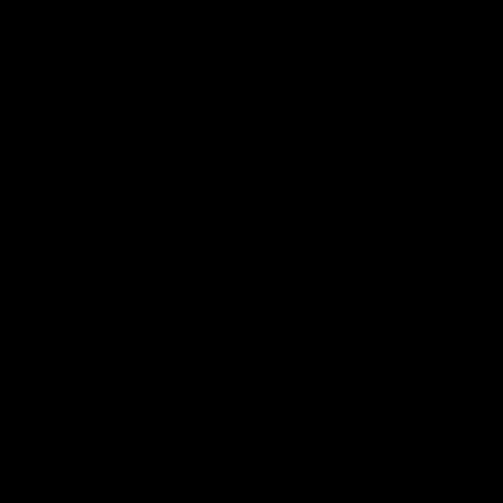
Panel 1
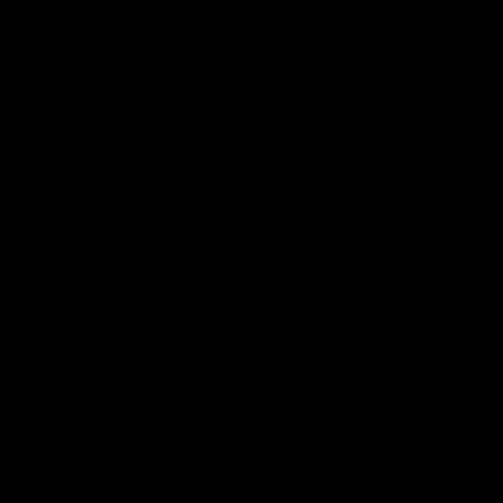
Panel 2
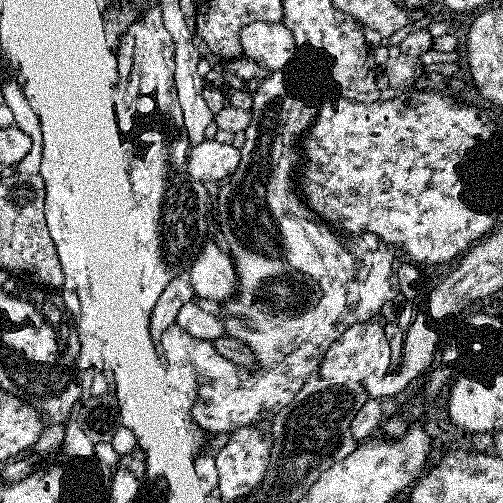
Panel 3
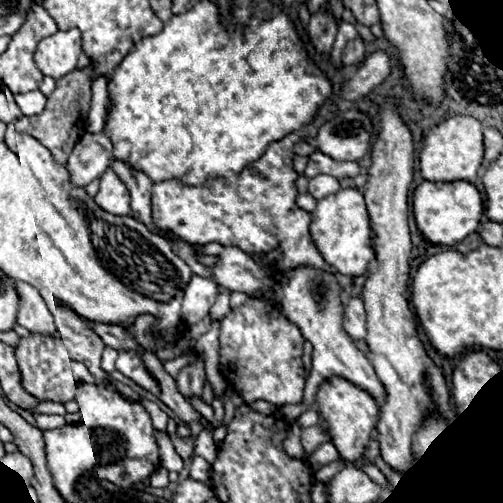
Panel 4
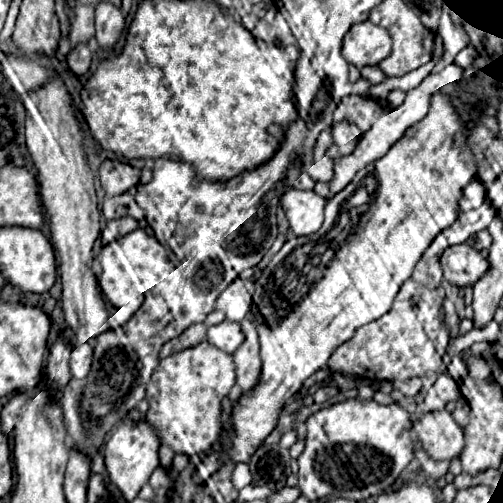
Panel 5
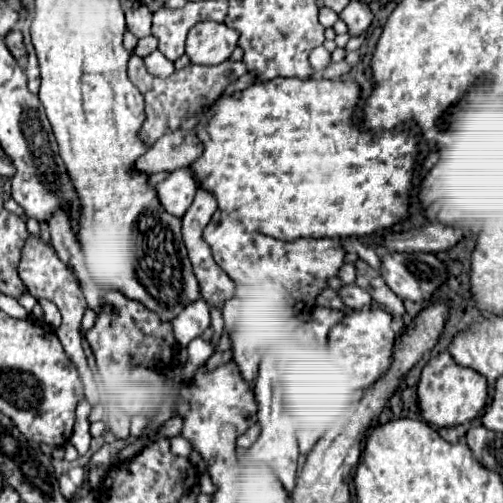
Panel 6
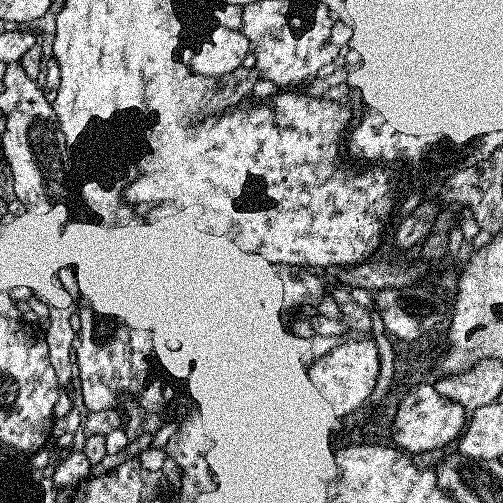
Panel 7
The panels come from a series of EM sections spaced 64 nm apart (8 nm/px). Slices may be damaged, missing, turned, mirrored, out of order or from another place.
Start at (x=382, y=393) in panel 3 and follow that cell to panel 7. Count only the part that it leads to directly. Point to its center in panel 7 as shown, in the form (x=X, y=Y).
(x=342, y=381)

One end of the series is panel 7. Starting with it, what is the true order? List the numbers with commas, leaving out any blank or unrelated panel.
7, 6, 4, 5, 3

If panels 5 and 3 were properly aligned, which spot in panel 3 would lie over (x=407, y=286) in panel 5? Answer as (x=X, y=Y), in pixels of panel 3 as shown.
(x=36, y=188)

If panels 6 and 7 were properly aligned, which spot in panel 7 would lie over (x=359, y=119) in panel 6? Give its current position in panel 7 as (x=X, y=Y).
(x=354, y=145)

